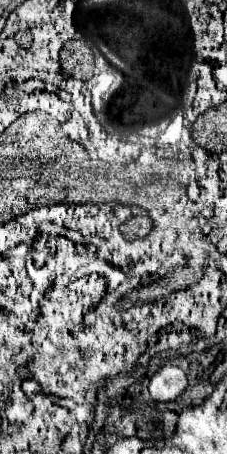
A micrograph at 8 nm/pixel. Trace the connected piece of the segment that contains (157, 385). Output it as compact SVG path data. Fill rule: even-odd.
M164 365L152 379L150 379L150 395L154 403L176 401L188 387L186 375L176 365Z

